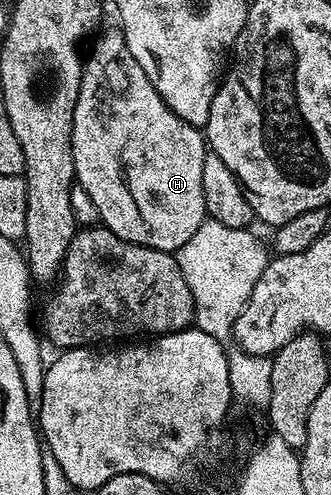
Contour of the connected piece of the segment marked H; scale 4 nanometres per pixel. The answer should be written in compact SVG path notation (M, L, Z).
M119 27L106 29L93 42L92 49L87 49L72 115L75 183L98 206L99 223L126 242L173 254L179 252L208 216L202 194L202 166L208 151L203 131L172 112L150 78L146 78L146 70L134 62L134 54L130 54Z

